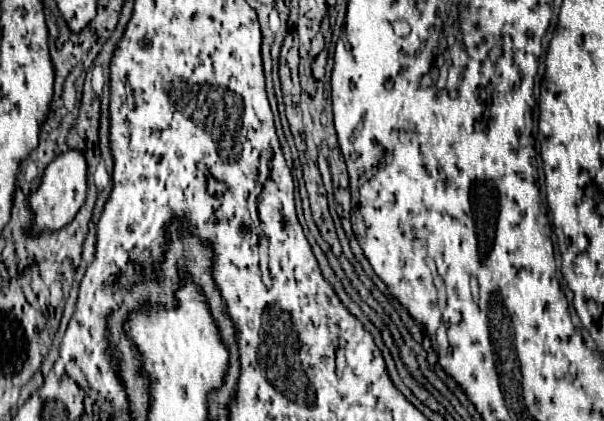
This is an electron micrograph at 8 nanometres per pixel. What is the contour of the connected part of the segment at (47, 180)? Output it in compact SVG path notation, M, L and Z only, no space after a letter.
M69 151L59 155L43 173L41 183L35 191L29 191L29 209L33 213L33 225L29 235L41 235L45 231L53 233L63 229L73 221L75 213L83 205L87 195L87 163L79 151Z

